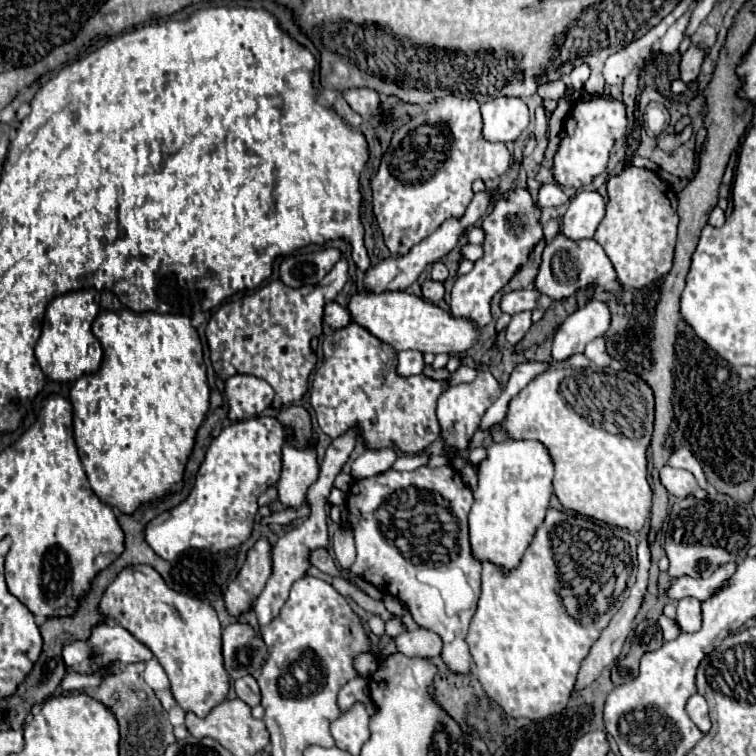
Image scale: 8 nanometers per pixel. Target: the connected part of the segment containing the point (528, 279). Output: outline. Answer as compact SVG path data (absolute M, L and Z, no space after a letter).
M544 240L532 250L532 254L530 254L530 260L528 260L528 264L526 266L522 266L520 270L518 270L518 274L494 296L494 304L498 306L500 304L500 298L504 296L504 294L508 294L510 290L522 290L522 288L528 288L532 282L534 282L534 278L536 278L536 274L538 274L538 266L540 266L540 254L542 254L542 248L544 248Z

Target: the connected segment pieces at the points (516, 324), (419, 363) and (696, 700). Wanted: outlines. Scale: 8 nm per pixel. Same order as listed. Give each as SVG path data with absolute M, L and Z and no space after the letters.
M520 312L520 314L512 316L512 322L506 328L506 340L510 344L518 344L524 338L524 334L528 332L528 328L532 324L530 316L532 316L532 312Z
M404 350L398 352L398 372L404 376L412 376L412 374L420 374L424 368L424 356L422 352L416 350Z
M700 694L690 696L690 700L686 704L686 712L692 718L692 722L700 728L700 732L708 734L708 730L710 730L710 718L708 718L708 704L706 704L704 696L700 696Z

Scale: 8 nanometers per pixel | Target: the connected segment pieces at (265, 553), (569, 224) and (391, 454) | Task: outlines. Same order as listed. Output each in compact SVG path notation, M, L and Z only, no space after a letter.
M266 540L256 542L256 546L248 552L248 560L242 566L238 578L228 586L224 596L226 608L230 614L240 614L252 608L256 596L262 592L272 570L270 546Z
M582 190L572 198L566 214L562 216L562 232L572 240L592 238L596 226L604 218L604 208L606 200L598 190Z
M390 448L384 450L366 450L360 458L352 462L352 478L368 478L380 472L386 472L396 460L396 452Z

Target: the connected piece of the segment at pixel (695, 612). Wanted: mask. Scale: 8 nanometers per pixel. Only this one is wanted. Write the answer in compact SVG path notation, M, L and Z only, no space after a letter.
M682 598L678 602L676 622L678 622L682 632L696 632L702 626L700 600L696 600L696 598Z

